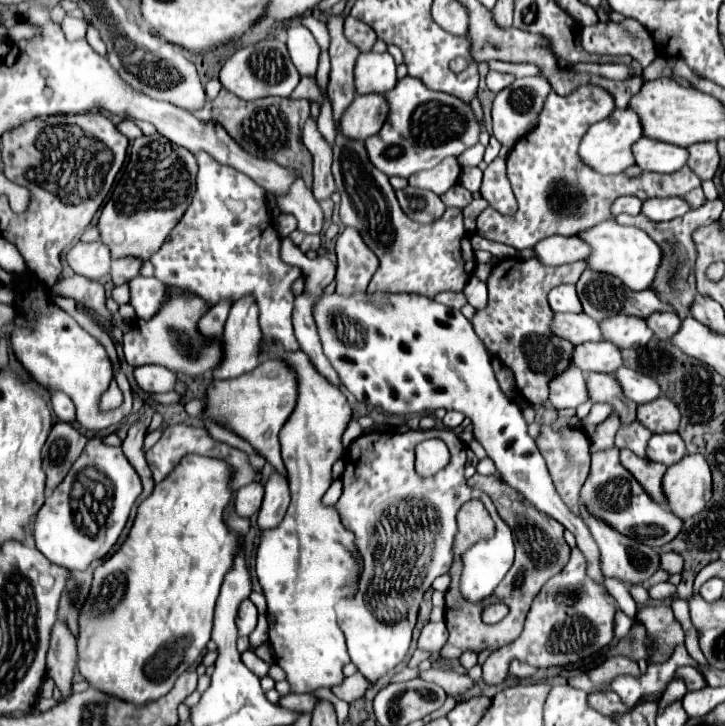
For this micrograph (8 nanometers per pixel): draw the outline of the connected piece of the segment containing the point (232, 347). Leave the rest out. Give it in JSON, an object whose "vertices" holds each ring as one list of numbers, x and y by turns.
{"vertices":[[246,296,246,300,236,300,232,304,224,332,222,332,222,342,224,342,224,360,212,372,214,378,220,378,220,380,236,378,236,376,242,376,244,372,250,372,258,366,262,332,260,332,260,326,258,326,258,306,254,304,254,296]]}

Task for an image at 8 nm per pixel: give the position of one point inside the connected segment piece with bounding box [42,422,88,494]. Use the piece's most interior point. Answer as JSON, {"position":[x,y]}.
{"position":[65,443]}

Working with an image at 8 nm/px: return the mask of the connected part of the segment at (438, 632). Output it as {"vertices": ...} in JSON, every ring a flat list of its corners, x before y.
{"vertices":[[428,622,418,638,418,648,426,650,430,654,436,654,442,650,442,646,448,640,448,630,444,622]]}

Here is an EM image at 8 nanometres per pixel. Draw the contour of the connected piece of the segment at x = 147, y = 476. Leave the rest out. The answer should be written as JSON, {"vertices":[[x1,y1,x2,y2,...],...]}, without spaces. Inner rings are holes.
{"vertices":[[136,422,136,424,132,424,132,428,128,430,128,436,126,436,124,444,122,444,122,450,124,450,126,458,128,458,128,462,136,468,136,472,138,472,138,476,140,476,140,480,142,480,142,486,144,486,144,490,142,490,142,494,140,494,140,500,144,500,144,498,152,492,152,488,154,488,152,472,150,472,150,468,148,468,148,464,146,464,144,450,142,450,142,446,144,446,144,436,146,436,146,426,144,426,142,422]]}

